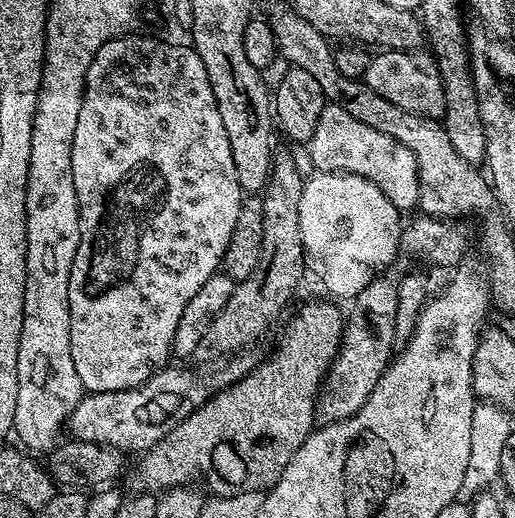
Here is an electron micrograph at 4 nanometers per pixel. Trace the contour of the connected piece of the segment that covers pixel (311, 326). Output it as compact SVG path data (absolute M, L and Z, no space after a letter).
M333 300L328 301L310 301L307 305L302 305L298 309L298 314L291 319L286 325L286 330L282 333L282 342L267 355L266 358L259 360L250 372L242 376L238 381L232 384L219 388L211 396L209 401L205 401L200 408L187 415L178 426L172 431L168 431L168 435L164 435L164 439L160 439L153 447L147 449L137 458L138 466L134 469L134 474L130 477L130 485L135 494L144 493L147 491L165 491L168 489L176 489L179 487L190 487L203 477L206 480L206 485L210 488L211 494L220 497L230 497L233 493L241 493L244 489L256 489L259 491L269 490L271 485L277 483L280 475L284 471L284 467L288 467L288 463L292 459L292 455L296 455L296 451L300 451L300 447L310 437L316 428L316 402L319 400L320 390L323 388L324 382L327 380L327 374L330 371L330 365L334 361L334 357L339 353L342 345L342 330L344 328L344 313L333 305Z

